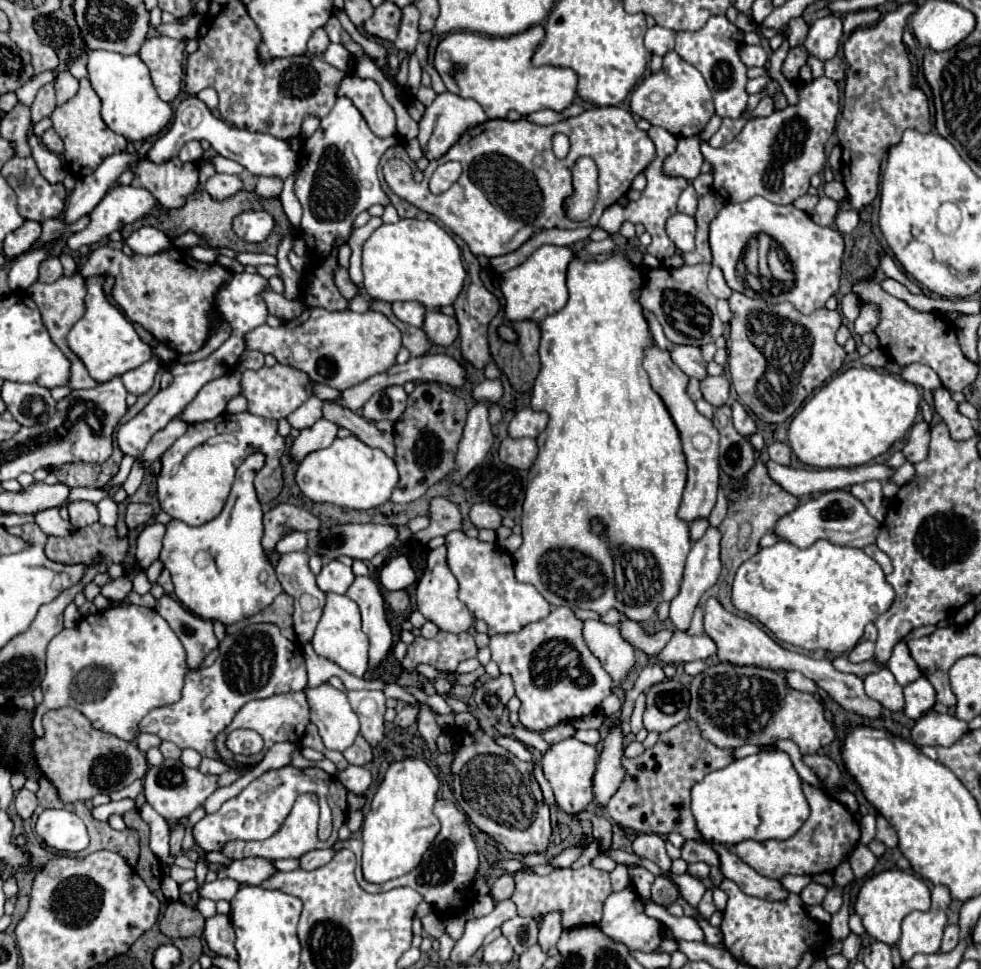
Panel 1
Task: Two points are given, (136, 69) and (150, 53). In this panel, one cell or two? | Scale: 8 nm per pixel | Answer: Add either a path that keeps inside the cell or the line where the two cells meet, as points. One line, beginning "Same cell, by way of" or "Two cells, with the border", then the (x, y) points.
Two cells, with the border (138, 53), (142, 62), (149, 68), (154, 88), (158, 91), (158, 96), (162, 100), (174, 104)

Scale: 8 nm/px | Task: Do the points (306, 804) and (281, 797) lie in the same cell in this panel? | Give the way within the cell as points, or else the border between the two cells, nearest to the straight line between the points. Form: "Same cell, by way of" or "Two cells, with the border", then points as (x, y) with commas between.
Two cells, with the border (222, 850), (228, 842), (234, 840), (251, 842), (271, 838), (283, 826), (299, 795), (305, 793), (315, 794), (319, 802)

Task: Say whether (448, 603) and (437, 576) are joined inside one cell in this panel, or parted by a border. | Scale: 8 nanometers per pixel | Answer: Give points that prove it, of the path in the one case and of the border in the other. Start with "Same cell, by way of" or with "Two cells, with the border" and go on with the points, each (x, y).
Same cell, by way of (437, 592)

